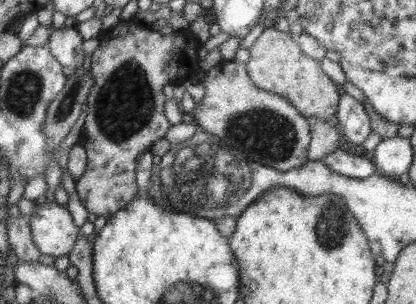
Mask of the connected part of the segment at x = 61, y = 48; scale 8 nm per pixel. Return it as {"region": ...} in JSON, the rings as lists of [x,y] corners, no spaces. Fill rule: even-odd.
{"region":[[[69,23],[59,30],[53,29],[53,34],[45,46],[49,53],[66,69],[80,68],[85,60],[83,38],[79,35],[74,23]]]}

